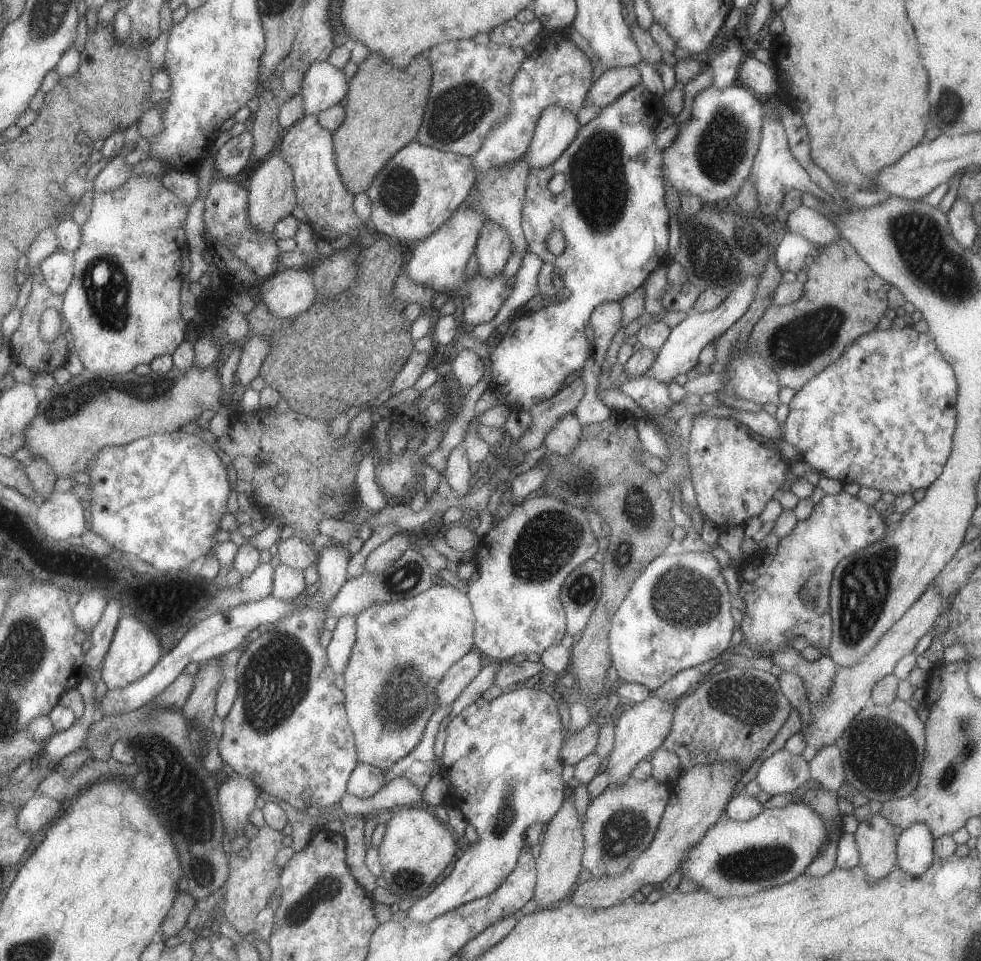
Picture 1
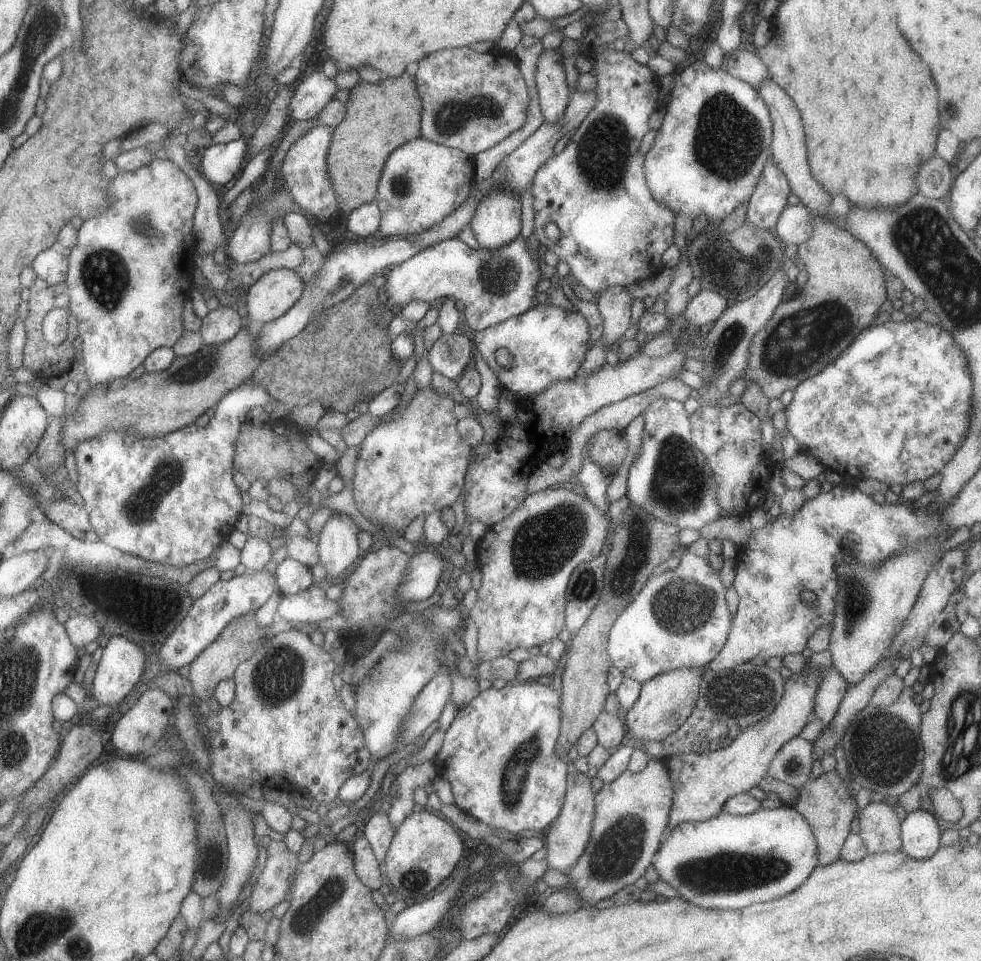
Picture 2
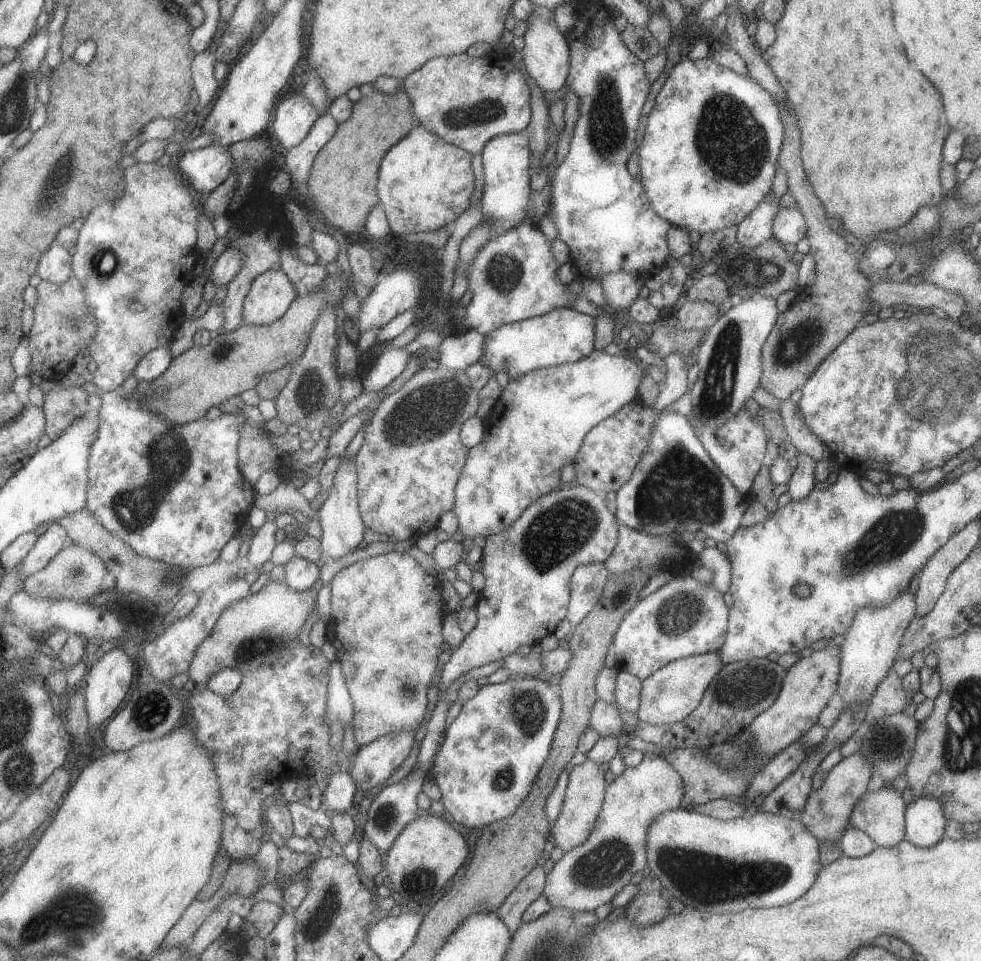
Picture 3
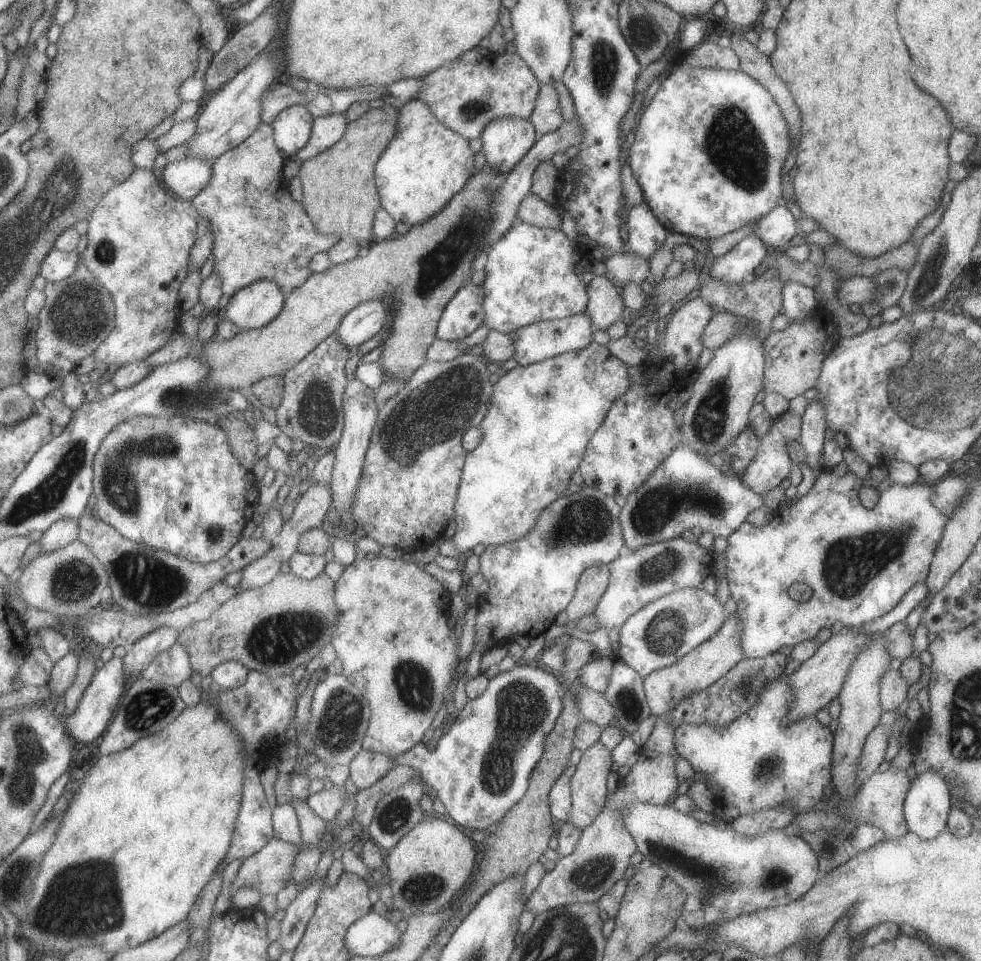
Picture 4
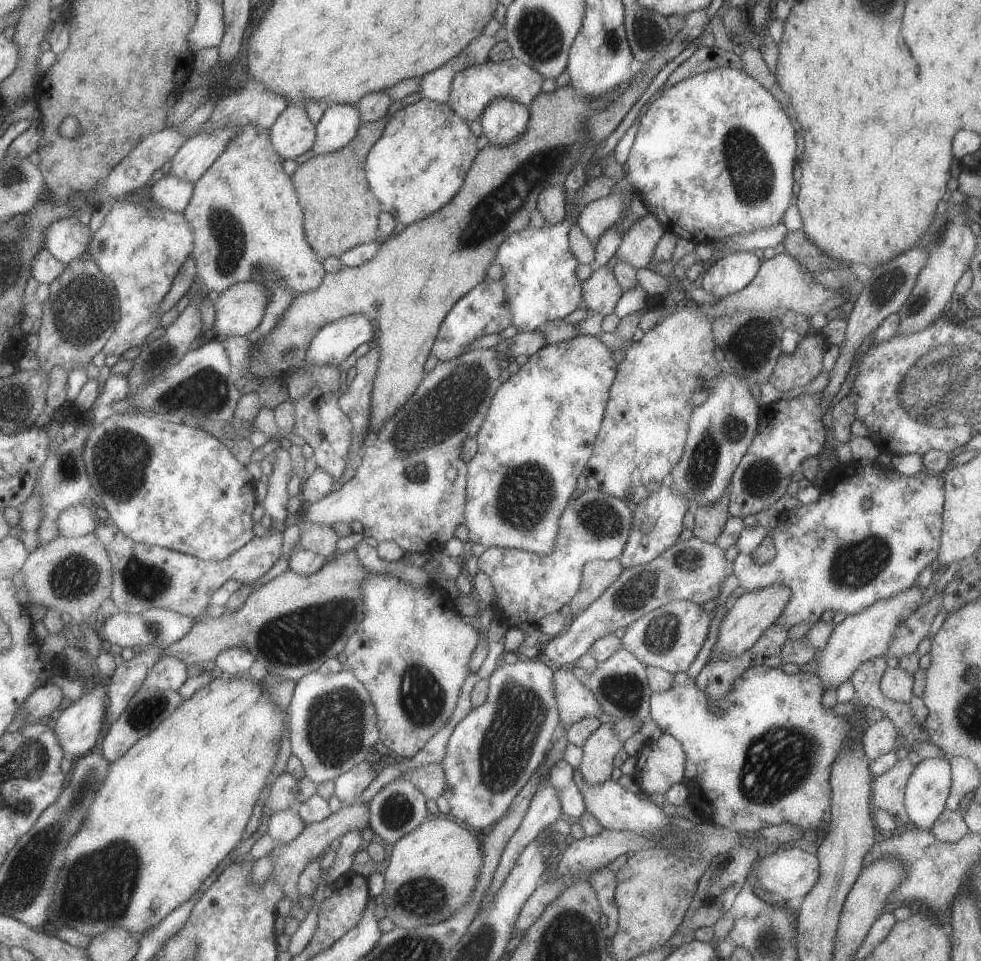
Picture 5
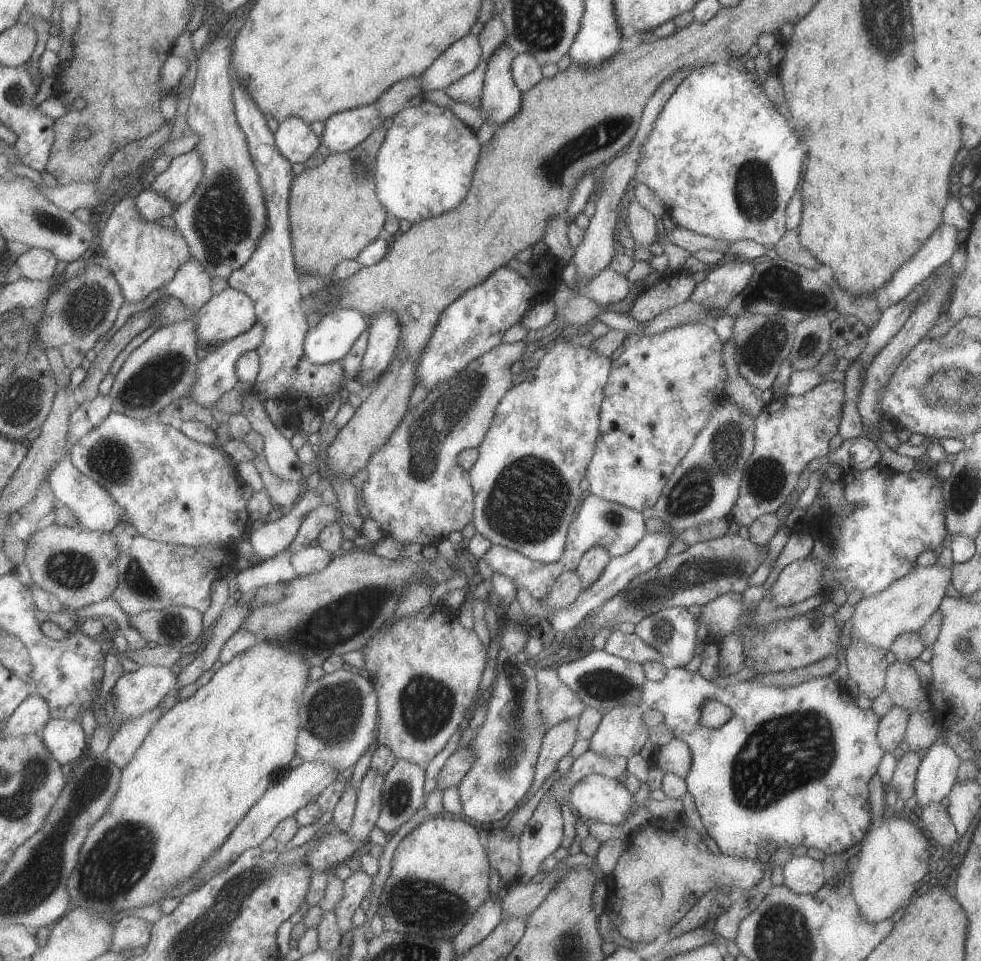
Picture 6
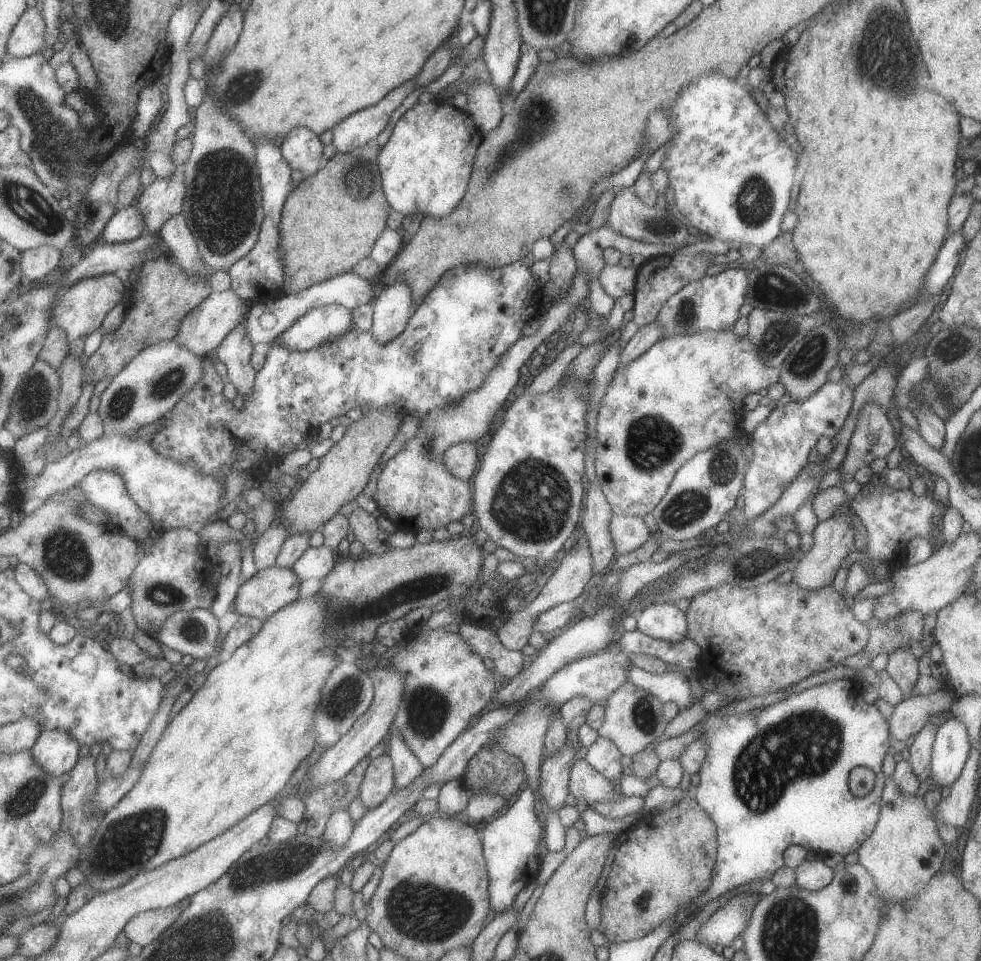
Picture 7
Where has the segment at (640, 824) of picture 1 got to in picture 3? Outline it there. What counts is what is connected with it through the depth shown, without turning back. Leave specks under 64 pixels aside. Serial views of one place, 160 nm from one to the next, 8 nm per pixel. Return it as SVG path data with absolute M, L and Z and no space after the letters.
M644 753L644 758L642 762L635 766L634 768L626 767L624 772L621 775L618 775L611 784L607 784L605 788L605 797L603 800L603 805L601 811L599 812L597 821L595 822L594 828L590 831L586 842L571 848L569 851L564 853L564 856L559 861L556 861L556 864L552 868L552 871L547 874L546 884L543 890L543 895L546 897L546 900L550 903L551 907L566 907L572 910L577 911L594 911L598 906L606 904L606 902L611 902L612 898L616 896L616 893L624 888L632 876L636 872L642 871L644 866L647 863L647 850L646 850L646 833L649 827L649 824L660 814L666 811L673 811L681 808L681 803L685 795L685 786L680 776L680 773L666 760L666 757L657 755L655 753Z

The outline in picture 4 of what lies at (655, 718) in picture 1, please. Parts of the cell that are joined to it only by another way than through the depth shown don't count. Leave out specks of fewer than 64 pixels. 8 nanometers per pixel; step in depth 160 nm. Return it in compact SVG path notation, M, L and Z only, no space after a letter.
M729 613L721 629L692 649L672 666L655 670L643 678L647 701L652 715L662 715L671 708L676 708L677 702L686 695L697 693L713 682L716 682L726 671L732 670L744 657L742 650L743 626L738 613Z

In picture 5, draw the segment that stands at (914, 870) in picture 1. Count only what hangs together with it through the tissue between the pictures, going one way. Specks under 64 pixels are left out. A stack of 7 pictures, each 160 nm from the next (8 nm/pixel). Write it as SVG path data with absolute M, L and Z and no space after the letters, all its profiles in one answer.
M922 759L915 765L905 790L905 807L916 827L932 830L933 822L946 809L951 784L951 764L948 759Z

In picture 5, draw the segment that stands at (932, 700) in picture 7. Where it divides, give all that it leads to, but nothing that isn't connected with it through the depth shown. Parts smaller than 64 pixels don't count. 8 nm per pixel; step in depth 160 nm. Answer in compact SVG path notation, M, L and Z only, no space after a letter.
M886 716L871 723L861 738L869 762L895 749L899 736L896 725Z

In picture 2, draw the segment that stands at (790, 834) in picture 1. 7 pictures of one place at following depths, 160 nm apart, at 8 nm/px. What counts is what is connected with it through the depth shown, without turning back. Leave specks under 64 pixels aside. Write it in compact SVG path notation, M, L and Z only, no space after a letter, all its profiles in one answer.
M788 804L775 809L758 809L747 815L721 812L703 821L681 822L668 831L653 858L660 879L672 886L682 900L705 909L718 910L740 910L754 903L782 898L805 883L818 864L817 840L811 826Z

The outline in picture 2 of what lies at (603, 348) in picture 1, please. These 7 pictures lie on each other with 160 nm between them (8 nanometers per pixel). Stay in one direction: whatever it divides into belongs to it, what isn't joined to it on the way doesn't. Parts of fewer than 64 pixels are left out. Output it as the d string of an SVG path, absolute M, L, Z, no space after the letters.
M622 288L604 289L599 295L597 306L603 318L602 340L607 346L607 352L611 344L619 340L632 326L630 316L632 316L632 295Z

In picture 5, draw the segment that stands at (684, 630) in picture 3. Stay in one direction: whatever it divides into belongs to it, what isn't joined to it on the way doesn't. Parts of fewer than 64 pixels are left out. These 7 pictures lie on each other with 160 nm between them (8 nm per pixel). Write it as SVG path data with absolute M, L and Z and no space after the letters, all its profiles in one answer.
M672 601L641 616L626 628L623 646L644 666L660 667L675 675L687 671L696 660L708 629L712 615L701 605L690 601Z

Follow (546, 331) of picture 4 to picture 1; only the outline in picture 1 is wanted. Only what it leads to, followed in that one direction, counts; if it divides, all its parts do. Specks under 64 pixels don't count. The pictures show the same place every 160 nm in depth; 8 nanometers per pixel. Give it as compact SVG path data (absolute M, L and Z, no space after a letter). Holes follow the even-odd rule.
M638 81L634 86L631 86L624 94L621 94L614 102L611 102L608 106L605 106L601 113L596 118L590 120L587 124L582 125L577 132L577 136L574 140L566 147L566 150L562 151L562 154L558 155L558 158L554 159L548 166L542 167L541 169L532 169L529 172L527 178L527 189L525 201L522 209L522 228L528 241L528 252L538 255L542 260L548 260L548 262L554 262L554 268L560 268L563 275L561 278L565 282L565 286L570 289L572 295L566 300L560 300L558 298L552 302L551 305L546 305L538 311L524 311L522 316L509 326L507 334L502 338L496 349L491 353L491 378L496 384L496 388L500 390L502 394L507 396L507 400L510 402L508 408L510 410L522 410L529 411L533 404L548 400L552 398L560 389L563 389L569 382L568 378L576 376L580 369L583 368L584 362L592 356L595 351L592 342L588 340L584 330L586 324L589 322L592 311L599 305L610 301L621 301L625 296L632 294L634 290L643 286L644 281L653 270L665 266L668 264L668 238L669 232L668 224L670 221L670 214L666 207L666 186L663 179L663 172L661 169L662 164L662 151L656 150L654 146L654 138L656 136L656 128L658 126L658 115L665 113L663 102L659 96L651 94L646 88L646 85L642 81ZM554 174L564 174L565 176L565 187L562 192L553 194L548 189L548 182L554 176ZM555 228L560 228L564 231L566 237L566 250L564 254L555 255L548 250L547 247L547 236Z

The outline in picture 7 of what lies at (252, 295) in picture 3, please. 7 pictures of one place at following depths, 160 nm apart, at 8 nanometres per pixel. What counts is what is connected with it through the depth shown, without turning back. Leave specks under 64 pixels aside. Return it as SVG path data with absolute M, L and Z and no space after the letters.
M231 289L226 292L211 293L192 313L188 314L181 324L181 329L175 338L176 342L184 344L197 356L213 356L214 351L244 320L244 316L251 310L251 305L245 302Z

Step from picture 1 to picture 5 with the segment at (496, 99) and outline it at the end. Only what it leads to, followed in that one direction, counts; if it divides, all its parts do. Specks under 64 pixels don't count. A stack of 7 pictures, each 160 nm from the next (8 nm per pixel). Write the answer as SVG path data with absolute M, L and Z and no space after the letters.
M516 57L501 63L486 60L483 63L466 67L454 75L451 84L452 92L446 103L469 124L471 120L478 119L486 105L489 105L489 102L498 97L513 98L529 108L534 97L537 97L537 94L543 90L544 79L543 74L530 68Z

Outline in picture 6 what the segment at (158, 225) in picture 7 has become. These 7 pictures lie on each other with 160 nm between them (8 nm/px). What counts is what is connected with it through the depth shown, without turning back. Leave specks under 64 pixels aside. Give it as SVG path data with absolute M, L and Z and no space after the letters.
M196 149L175 156L165 172L151 183L155 193L178 207L184 205L197 190L203 175L203 162Z

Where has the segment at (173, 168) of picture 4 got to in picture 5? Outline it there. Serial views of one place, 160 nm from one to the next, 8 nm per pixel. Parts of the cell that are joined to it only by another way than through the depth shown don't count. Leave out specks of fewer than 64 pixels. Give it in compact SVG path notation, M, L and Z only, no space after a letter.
M172 174L156 181L150 188L154 204L175 213L182 213L193 196L193 184Z

